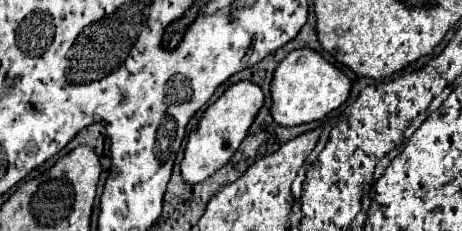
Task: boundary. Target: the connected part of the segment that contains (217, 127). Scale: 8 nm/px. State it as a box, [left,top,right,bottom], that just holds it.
[182,81,264,185]

